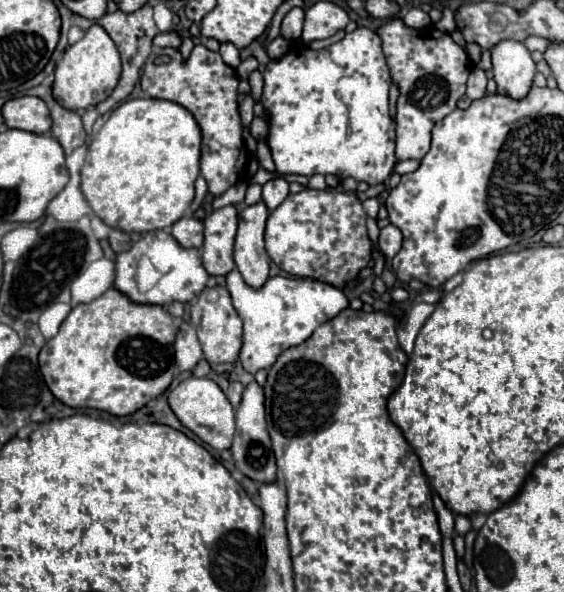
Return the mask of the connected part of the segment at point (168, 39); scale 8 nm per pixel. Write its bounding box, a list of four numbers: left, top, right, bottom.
[154,30,182,48]

